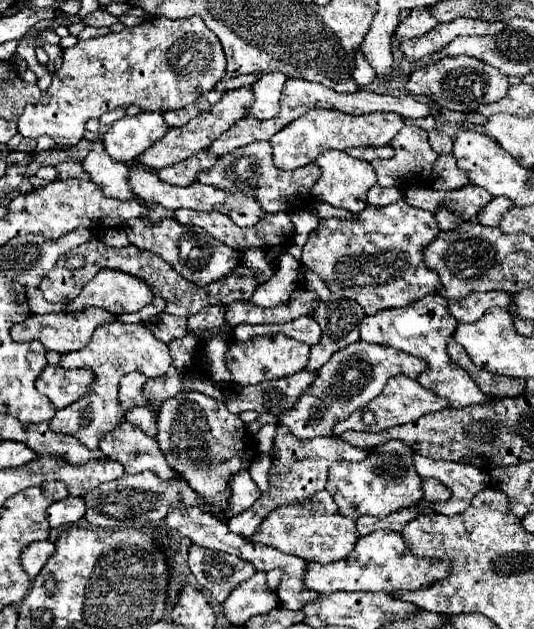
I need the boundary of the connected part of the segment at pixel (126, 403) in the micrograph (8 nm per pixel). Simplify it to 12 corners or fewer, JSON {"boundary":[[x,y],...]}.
{"boundary":[[129,373],[119,383],[119,403],[129,407],[145,403],[143,373]]}

